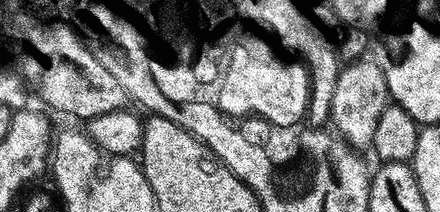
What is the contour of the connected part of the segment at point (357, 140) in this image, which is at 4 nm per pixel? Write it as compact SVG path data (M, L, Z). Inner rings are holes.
M366 55L341 71L334 93L331 125L352 148L359 152L369 151L373 147L378 124L391 100L383 63L377 57L374 59L373 55Z

